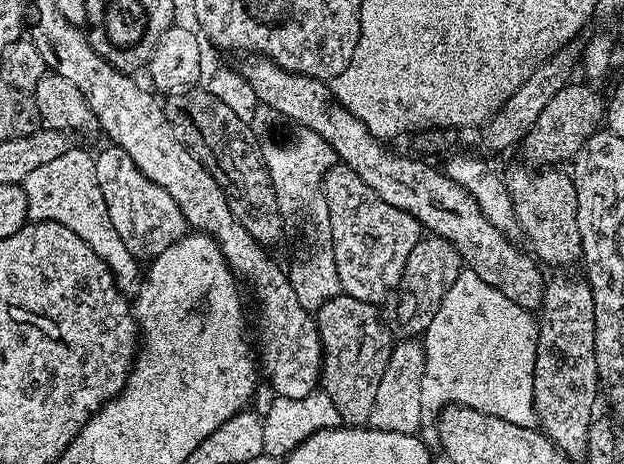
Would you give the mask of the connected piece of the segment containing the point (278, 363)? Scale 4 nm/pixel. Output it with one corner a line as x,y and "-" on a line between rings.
83,32
80,37
77,37
77,41
73,41
73,49
69,49
69,45
65,45
65,53
57,53
57,57
61,57
61,69
65,69
63,78
69,79
86,97
86,103
90,107
96,124
101,124
102,131
109,136
108,140
112,144
118,145
123,151
127,151
127,155
131,155
135,167
139,167
141,174
147,179
151,179
151,183
163,187
163,191
167,191
167,195
171,195
171,199
175,199
175,203
179,203
179,211
183,211
186,226
190,230
213,238
221,248
221,256
230,270
238,278
246,277
253,284
253,293
257,296
257,313
261,316
261,326
257,329
257,341
261,344
260,368
263,370
264,376
266,373
276,383
291,379
297,367
296,349
299,347
299,339
307,328
307,322
305,322
307,309
296,298
288,272
284,268
281,270
269,258
270,250
257,242
237,222
229,206
230,198
225,197
220,183
213,178
214,174
206,169
198,157
181,142
179,135
175,135
165,114
164,104
160,100
157,102
143,86
136,85
127,74
120,73
111,62
97,57
97,53
89,41
90,38

